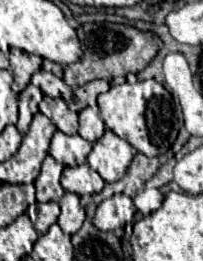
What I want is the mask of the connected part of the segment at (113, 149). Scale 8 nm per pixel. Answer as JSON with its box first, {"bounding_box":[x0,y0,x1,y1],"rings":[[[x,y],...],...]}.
{"bounding_box":[88,130,134,182],"rings":[[[106,130],[104,136],[94,144],[88,154],[88,164],[96,170],[106,182],[118,182],[126,174],[130,162],[134,158],[132,146],[118,138],[114,132]]]}

